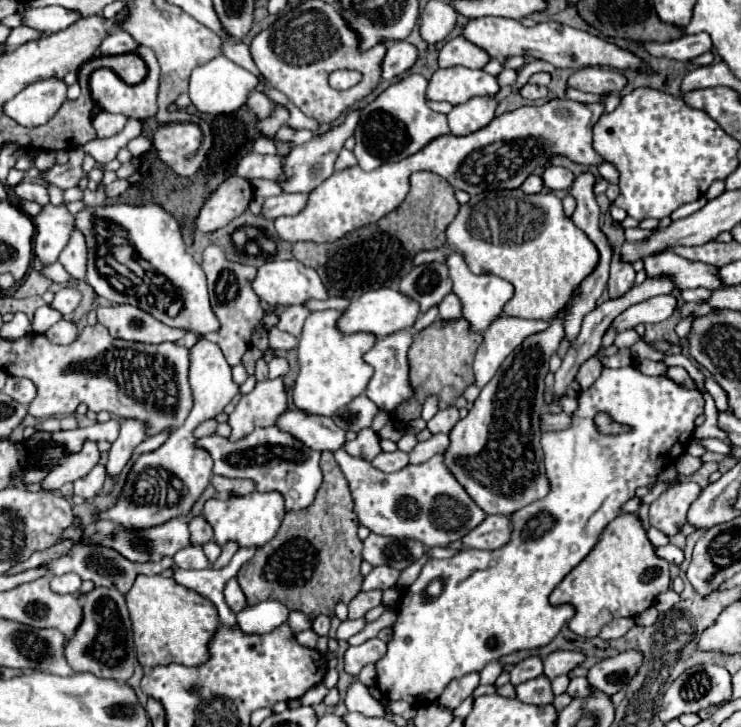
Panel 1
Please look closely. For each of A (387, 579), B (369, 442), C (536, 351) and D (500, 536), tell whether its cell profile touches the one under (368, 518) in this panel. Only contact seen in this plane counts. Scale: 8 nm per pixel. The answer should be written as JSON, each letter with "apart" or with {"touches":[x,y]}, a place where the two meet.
{"A":"apart","B":{"touches":[355,455]},"C":{"touches":[462,486]},"D":{"touches":[472,528]}}

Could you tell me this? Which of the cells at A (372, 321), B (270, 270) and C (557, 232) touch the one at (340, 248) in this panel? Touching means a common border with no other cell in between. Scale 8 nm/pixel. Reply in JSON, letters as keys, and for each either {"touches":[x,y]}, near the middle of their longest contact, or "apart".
{"A":{"touches":[375,289]},"B":{"touches":[316,273]},"C":{"touches":[450,223]}}

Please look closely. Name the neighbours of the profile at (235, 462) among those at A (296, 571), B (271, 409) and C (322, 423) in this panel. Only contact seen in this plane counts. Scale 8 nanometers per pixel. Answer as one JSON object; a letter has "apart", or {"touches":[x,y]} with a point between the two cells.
{"A":{"touches":[316,490]},"B":{"touches":[251,431]},"C":{"touches":[298,439]}}

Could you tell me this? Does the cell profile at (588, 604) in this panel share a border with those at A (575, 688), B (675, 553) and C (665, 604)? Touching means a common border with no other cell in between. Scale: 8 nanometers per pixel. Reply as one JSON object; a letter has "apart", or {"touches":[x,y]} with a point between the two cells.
{"A":"apart","B":{"touches":[661,557]},"C":{"touches":[658,594]}}

